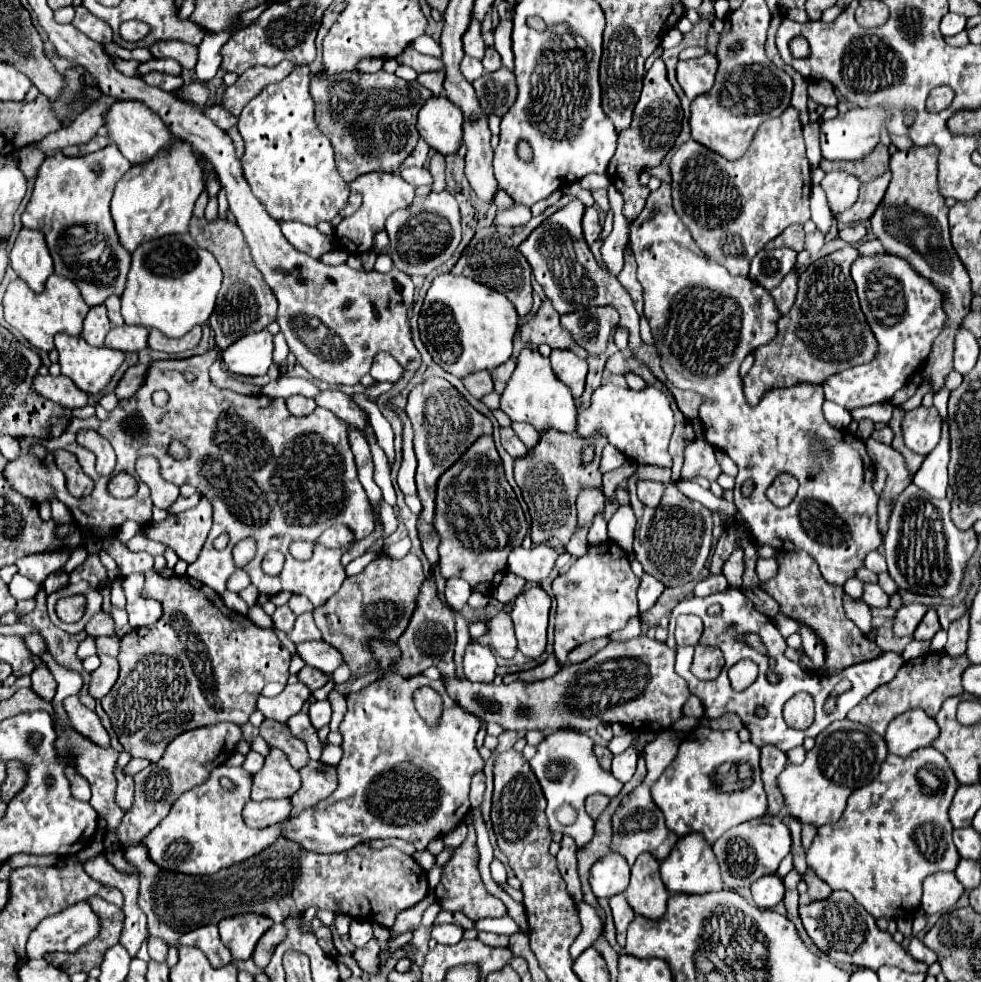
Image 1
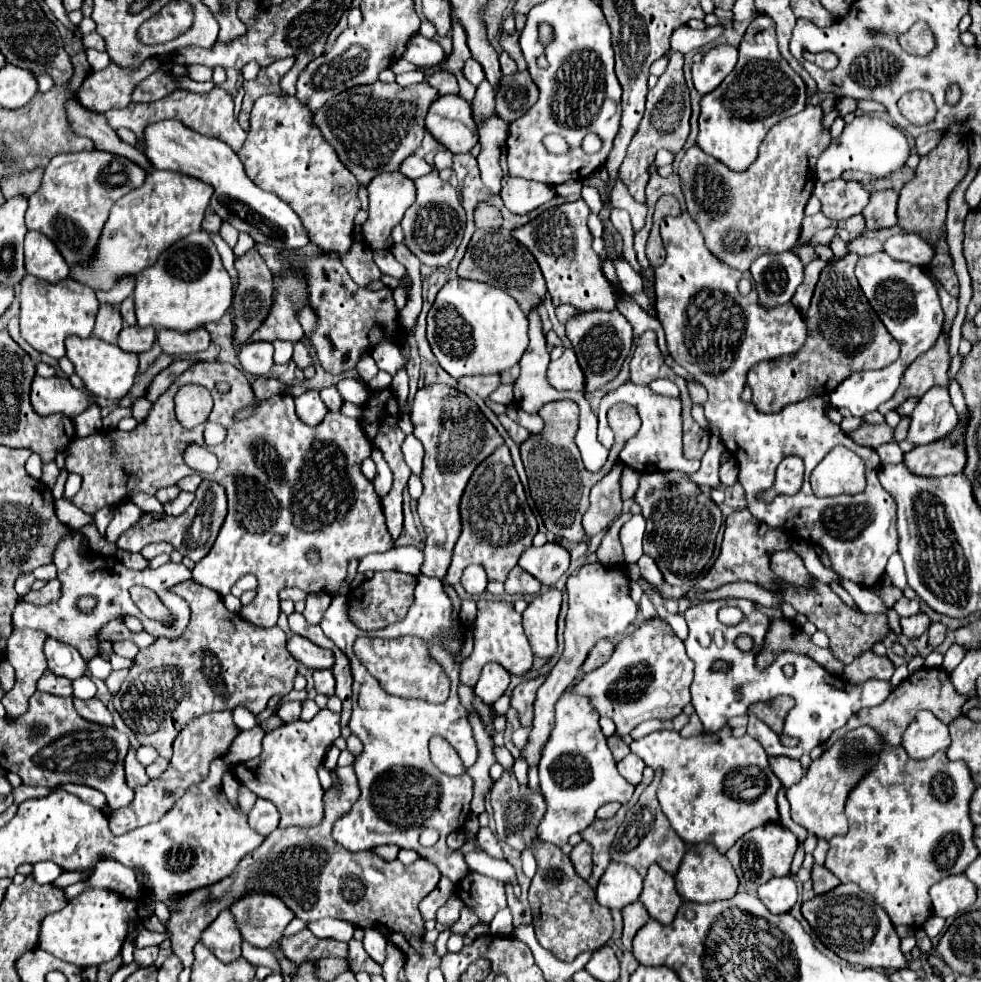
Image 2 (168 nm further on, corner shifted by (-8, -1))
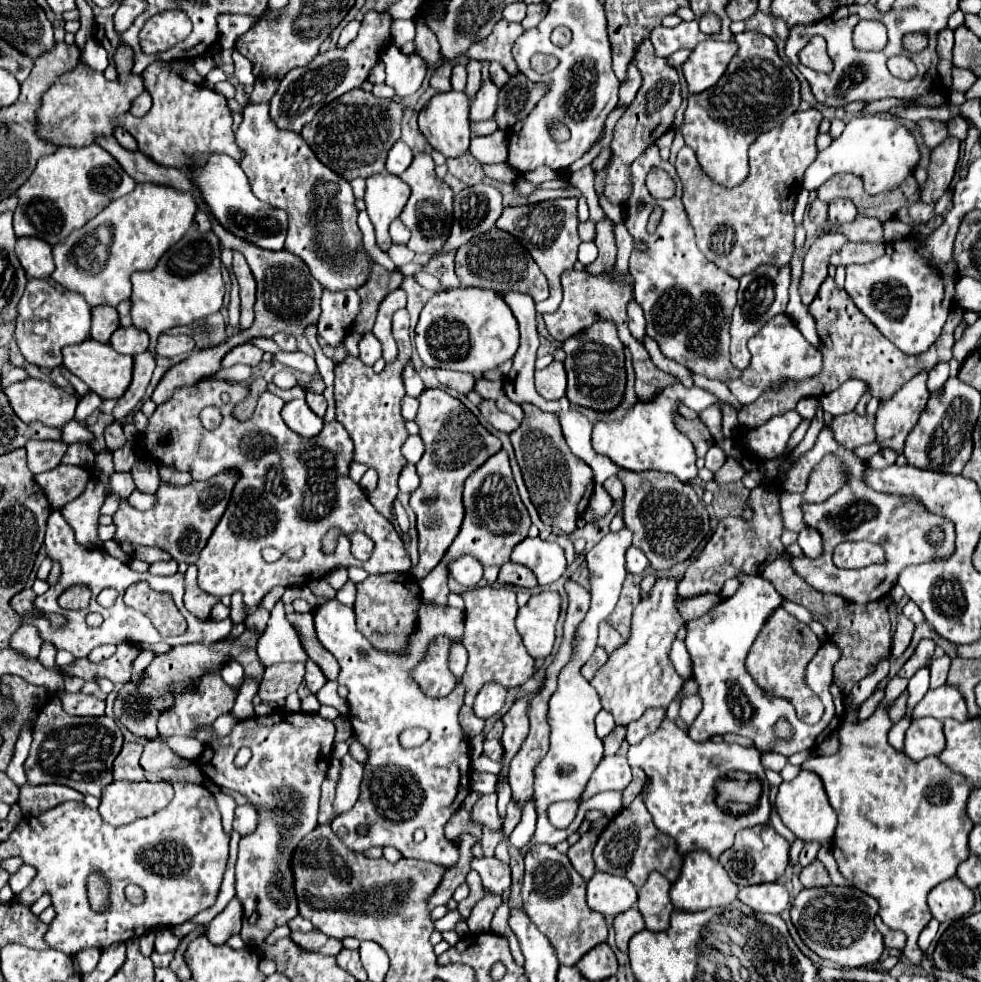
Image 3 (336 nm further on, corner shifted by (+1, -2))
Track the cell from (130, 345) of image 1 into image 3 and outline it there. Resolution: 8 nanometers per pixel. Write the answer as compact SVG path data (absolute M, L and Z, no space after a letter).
M118 327L112 333L110 345L114 347L114 351L122 353L122 355L140 355L148 349L148 333L144 333L138 327Z

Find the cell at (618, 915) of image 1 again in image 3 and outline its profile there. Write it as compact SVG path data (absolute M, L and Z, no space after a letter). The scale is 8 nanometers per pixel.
M636 907L620 913L616 919L614 919L614 929L616 929L616 947L620 951L628 951L628 941L638 933L642 931L646 925L644 925L644 919L640 915L640 911Z

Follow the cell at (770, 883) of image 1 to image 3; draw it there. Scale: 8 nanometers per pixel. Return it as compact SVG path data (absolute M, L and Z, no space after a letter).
M760 883L742 887L738 899L758 913L782 913L788 907L788 891L782 883Z

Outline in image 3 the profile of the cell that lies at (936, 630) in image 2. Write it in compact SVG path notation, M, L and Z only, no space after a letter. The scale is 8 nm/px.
M922 639L914 651L914 655L906 661L906 665L898 671L898 677L904 677L904 679L910 679L918 669L926 667L928 661L932 659L934 655L934 641L930 639Z

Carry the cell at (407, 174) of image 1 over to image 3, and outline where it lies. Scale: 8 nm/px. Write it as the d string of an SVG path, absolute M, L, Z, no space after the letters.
M400 139L392 145L392 149L388 151L388 159L386 159L386 171L392 175L400 175L408 165L412 163L412 151L410 147Z

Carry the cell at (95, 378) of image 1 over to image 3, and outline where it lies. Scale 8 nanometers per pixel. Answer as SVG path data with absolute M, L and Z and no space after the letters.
M90 337L78 345L68 345L62 349L64 353L64 367L80 377L96 395L100 395L102 399L120 399L124 395L124 391L128 389L130 381L132 381L132 367L134 367L134 359L130 355L120 355L116 353L110 345L104 345L100 341L92 341Z

